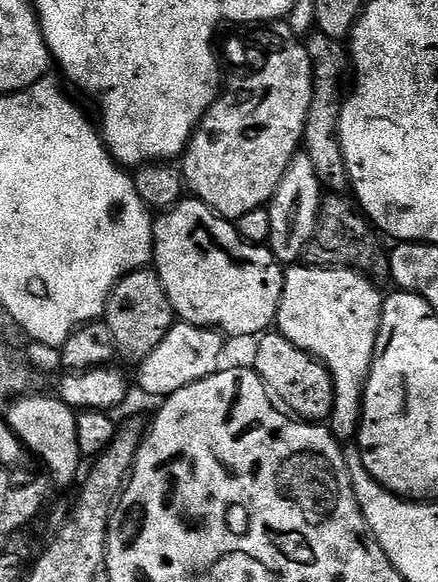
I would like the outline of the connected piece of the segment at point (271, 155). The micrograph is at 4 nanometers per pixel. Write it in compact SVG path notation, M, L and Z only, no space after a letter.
M281 21L276 24L277 31L269 31L273 29L249 29L246 35L233 35L229 40L225 43L225 59L223 55L223 63L229 66L229 75L227 71L227 87L229 83L229 92L222 94L218 97L213 104L209 107L209 112L201 118L201 122L198 123L196 131L193 132L193 135L189 139L189 143L185 147L185 154L179 163L179 170L187 184L188 190L192 192L196 198L200 199L202 203L207 204L211 210L213 210L213 214L220 215L222 219L228 219L230 221L235 221L239 217L243 217L243 213L251 213L251 209L259 209L260 207L265 207L269 202L269 198L273 196L275 193L275 189L279 185L279 181L283 181L283 173L287 173L287 165L291 165L291 161L293 160L293 156L298 154L299 148L302 146L304 137L305 137L305 122L307 121L307 113L311 109L311 97L313 96L313 63L309 60L309 48L306 46L304 42L301 43L299 40L293 36L293 31L288 27L288 22Z

